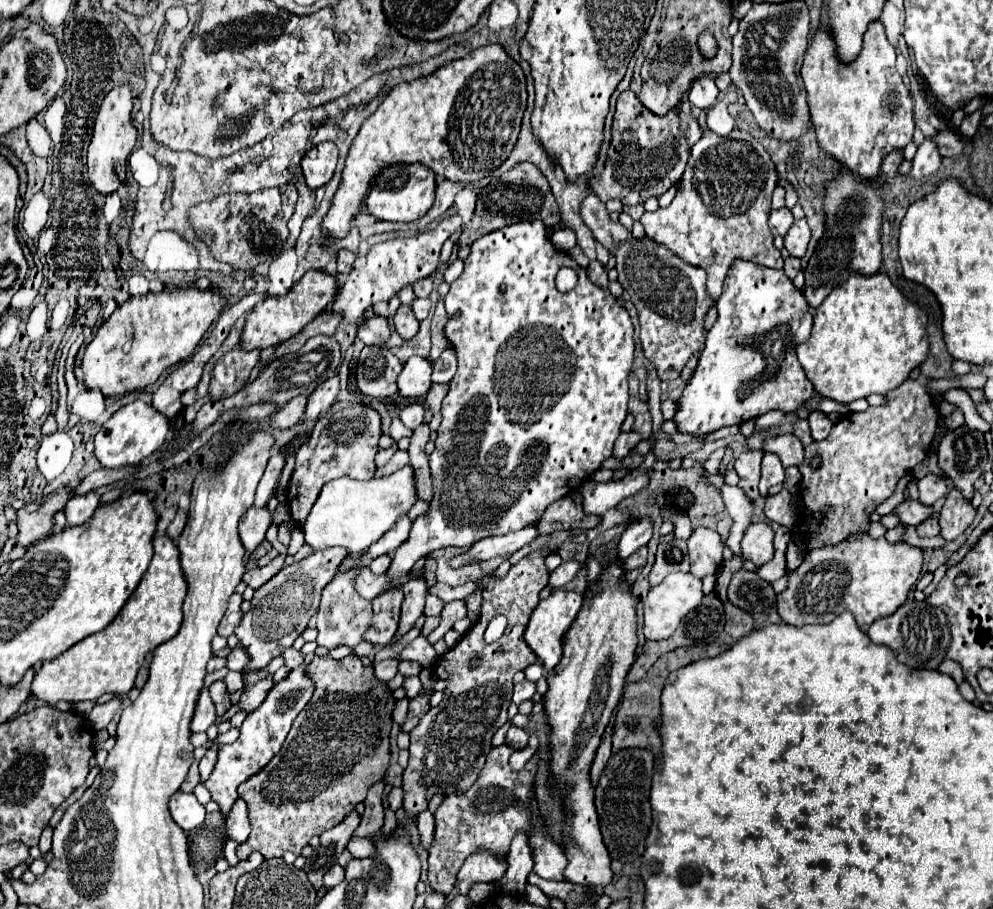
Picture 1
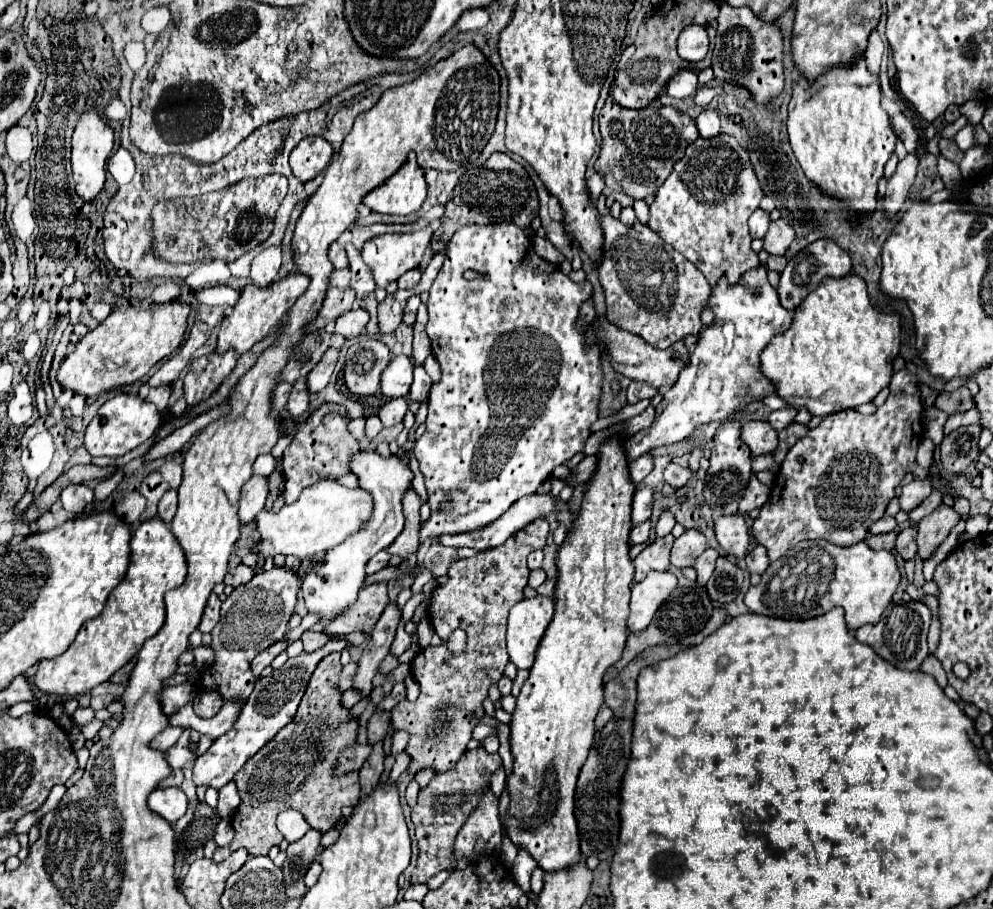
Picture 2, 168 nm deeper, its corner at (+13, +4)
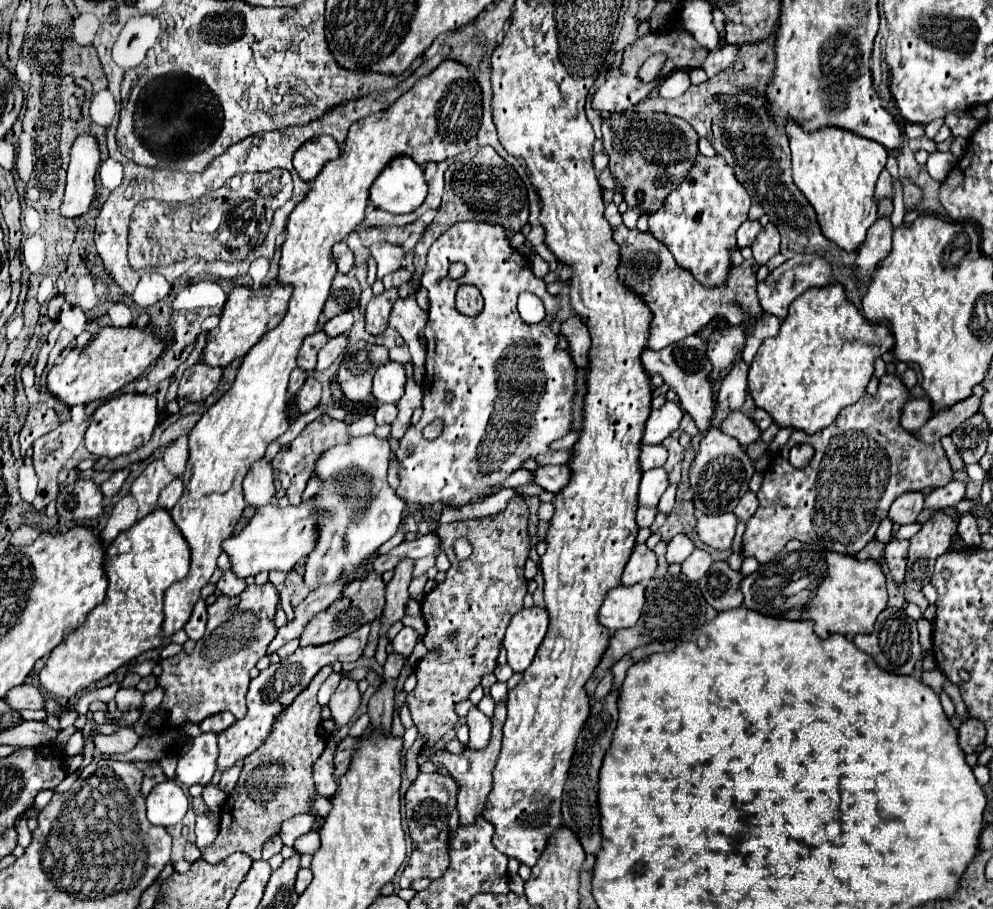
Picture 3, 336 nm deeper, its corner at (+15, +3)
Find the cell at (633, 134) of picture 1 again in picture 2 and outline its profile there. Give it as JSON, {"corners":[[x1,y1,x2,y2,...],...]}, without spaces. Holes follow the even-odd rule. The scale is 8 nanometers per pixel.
{"corners":[[610,98,600,112,600,132,602,152,594,168,604,174,608,188,626,192,634,200,654,196,674,170,674,164,684,156,688,144,698,138,696,122,676,108,646,106,642,110,626,110]]}

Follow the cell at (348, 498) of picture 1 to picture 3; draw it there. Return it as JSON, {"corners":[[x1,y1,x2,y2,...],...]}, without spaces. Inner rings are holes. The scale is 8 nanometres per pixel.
{"corners":[[310,497,300,505,280,507,270,503,258,507,248,527,240,535,228,537,222,543,224,553,230,555,234,573,238,577,250,577,250,575,258,575,260,571,272,571,272,569,280,569,286,573,292,571,302,557,308,557,308,553,312,553,312,547,316,545,316,537,318,537,318,527,320,527,318,519,330,517,328,511,316,511,314,517,314,503,316,499]]}

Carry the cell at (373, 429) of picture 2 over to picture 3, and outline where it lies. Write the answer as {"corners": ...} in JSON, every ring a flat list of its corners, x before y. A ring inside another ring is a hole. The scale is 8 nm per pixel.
{"corners":[[364,415,362,419,358,419,356,423,352,423,348,427,350,435,352,437,362,437,362,435,372,435,376,429,376,423,374,423,374,415]]}

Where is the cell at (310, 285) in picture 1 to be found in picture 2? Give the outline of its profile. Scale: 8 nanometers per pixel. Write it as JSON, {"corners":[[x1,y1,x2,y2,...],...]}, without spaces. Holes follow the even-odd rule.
{"corners":[[290,274,280,282,274,282,266,288,254,286,254,284,246,284,236,306,232,308,232,314,228,314,222,320,220,332,218,332,218,346,216,352,224,354,228,350,236,350,238,354,244,354,246,350,250,350,258,340,266,338,268,334,274,332,274,328,286,318,288,310,292,308,292,304,306,292,310,278,302,276,302,274]]}

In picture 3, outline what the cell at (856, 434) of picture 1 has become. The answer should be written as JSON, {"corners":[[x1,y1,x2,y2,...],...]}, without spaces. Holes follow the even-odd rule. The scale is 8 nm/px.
{"corners":[[884,375,874,397,864,395,856,405,840,411,842,433,838,423,812,435,792,433,764,473,764,483,756,493,760,507,746,523,742,555,768,563,790,539,816,543,844,555,856,555,874,539,880,521,888,515,898,495,950,483,952,469,944,449,922,443,900,425,900,409,912,399,910,389,900,377],[796,443,810,443,816,451,808,469,800,471,788,463,788,451]]}

